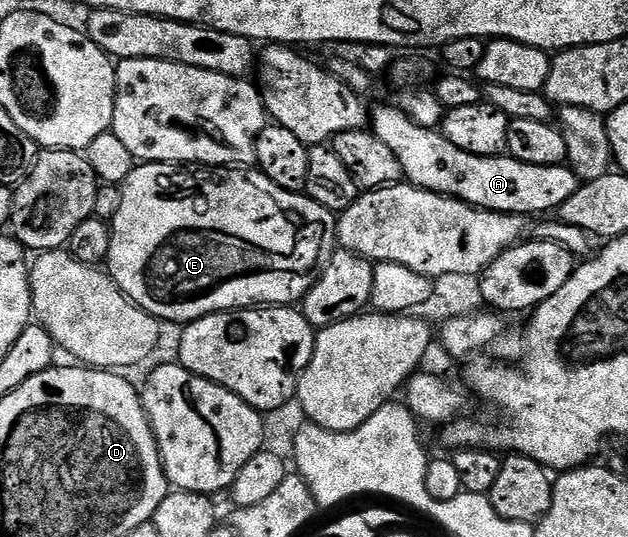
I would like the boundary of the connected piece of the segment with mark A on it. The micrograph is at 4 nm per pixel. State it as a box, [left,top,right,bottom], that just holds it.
[371,105,579,217]

